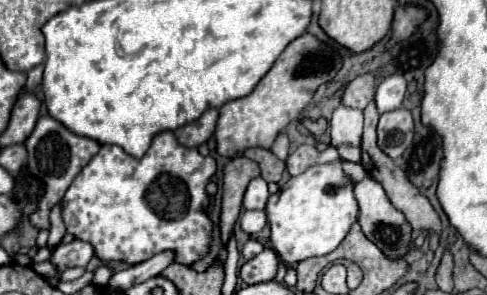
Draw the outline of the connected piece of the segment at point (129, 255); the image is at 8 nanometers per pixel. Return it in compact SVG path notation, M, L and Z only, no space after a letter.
M164 131L152 139L150 149L142 159L126 155L116 145L102 145L100 151L90 159L90 163L78 173L78 177L68 187L62 199L62 221L66 233L94 247L94 255L102 263L124 261L128 265L142 263L160 251L172 251L176 263L192 265L208 255L212 243L214 223L210 221L204 205L210 203L206 193L206 183L216 173L216 161L208 155L202 157L198 149L188 149L180 145L172 131Z

